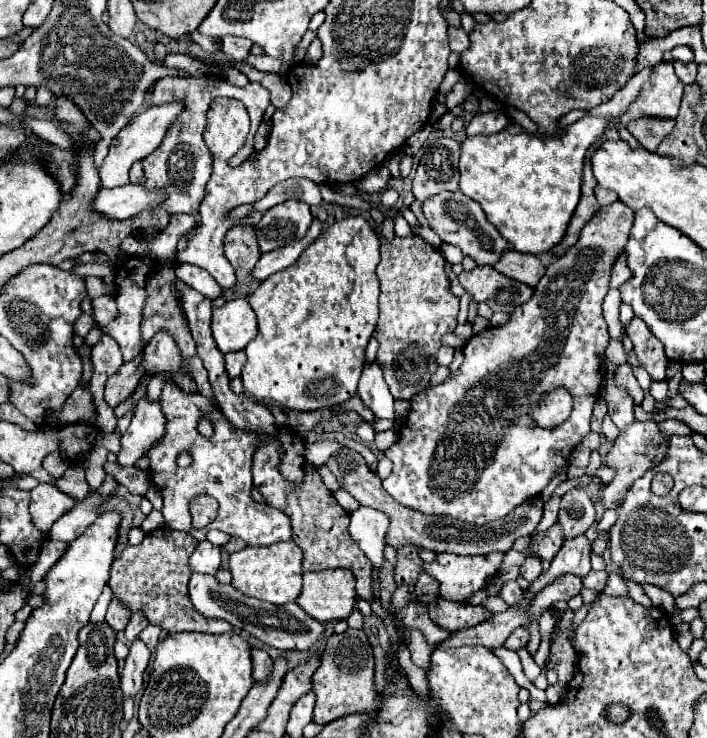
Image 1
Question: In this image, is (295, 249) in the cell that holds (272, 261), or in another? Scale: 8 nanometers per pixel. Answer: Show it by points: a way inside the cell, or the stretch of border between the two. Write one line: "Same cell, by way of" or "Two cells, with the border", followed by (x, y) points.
Same cell, by way of (285, 261)

